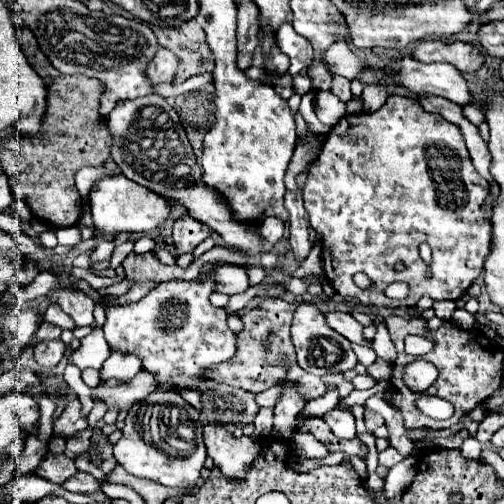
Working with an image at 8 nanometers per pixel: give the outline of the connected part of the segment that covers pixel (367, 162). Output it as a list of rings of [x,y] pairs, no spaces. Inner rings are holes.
[[[389,95],[389,99],[385,101],[385,105],[379,111],[373,113],[347,113],[327,135],[323,149],[317,157],[317,161],[309,167],[307,173],[307,181],[303,187],[303,201],[305,201],[305,211],[309,215],[309,225],[321,235],[323,241],[323,271],[325,277],[329,279],[329,283],[333,285],[333,289],[343,297],[343,299],[357,299],[359,303],[367,305],[367,307],[375,307],[375,309],[391,309],[391,307],[409,307],[415,305],[423,295],[429,295],[433,301],[445,301],[445,299],[459,299],[465,295],[465,291],[469,289],[469,285],[479,277],[479,273],[483,271],[483,263],[491,251],[491,225],[489,221],[483,217],[481,213],[481,205],[485,201],[489,193],[489,181],[479,177],[479,173],[475,173],[475,167],[471,163],[469,151],[465,147],[463,135],[459,133],[459,127],[445,121],[443,117],[435,115],[435,113],[427,113],[417,97],[401,97],[401,95]],[[427,241],[431,251],[433,251],[433,259],[427,265],[421,255],[419,255],[419,245]],[[355,273],[365,273],[371,279],[371,287],[369,289],[361,289],[353,283],[353,275]],[[395,281],[405,281],[409,285],[409,295],[399,301],[399,299],[389,299],[385,295],[387,285],[395,283]]]

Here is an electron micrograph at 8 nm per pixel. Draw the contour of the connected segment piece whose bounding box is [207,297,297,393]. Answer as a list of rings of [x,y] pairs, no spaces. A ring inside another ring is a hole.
[[[265,297],[261,307],[245,311],[241,315],[241,321],[245,323],[245,329],[237,335],[239,345],[237,345],[235,357],[231,361],[215,367],[215,369],[209,369],[207,377],[217,381],[217,383],[227,383],[231,387],[241,387],[241,389],[251,391],[251,393],[261,393],[265,389],[271,389],[273,385],[279,385],[287,377],[289,367],[297,365],[295,347],[293,347],[291,337],[289,337],[291,319],[293,319],[295,309],[297,309],[295,303]]]

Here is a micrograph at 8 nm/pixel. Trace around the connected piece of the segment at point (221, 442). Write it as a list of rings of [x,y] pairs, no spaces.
[[[219,425],[203,427],[207,455],[213,459],[215,467],[221,469],[231,481],[243,481],[253,461],[259,457],[259,437],[233,437],[231,431]]]

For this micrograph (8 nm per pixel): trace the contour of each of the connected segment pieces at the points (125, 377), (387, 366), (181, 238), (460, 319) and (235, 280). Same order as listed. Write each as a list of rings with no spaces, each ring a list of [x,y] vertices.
[[[113,351],[111,357],[101,367],[101,379],[119,379],[119,381],[131,381],[141,369],[141,361],[135,355]]]
[[[377,359],[367,371],[369,371],[375,379],[385,379],[385,381],[389,381],[389,379],[391,379],[391,373],[393,373],[393,367],[391,367],[391,363],[387,363],[387,361],[383,361],[383,359]]]
[[[183,213],[173,223],[171,239],[177,245],[177,253],[183,255],[183,253],[193,253],[193,249],[209,235],[211,235],[211,229],[207,225],[193,219],[189,213]]]
[[[455,309],[455,313],[453,313],[451,321],[453,321],[455,325],[463,327],[463,329],[475,329],[475,327],[477,327],[477,321],[475,321],[475,317],[473,317],[471,313],[467,313],[465,309]]]
[[[221,265],[215,269],[213,273],[217,285],[215,291],[217,293],[225,293],[225,295],[237,295],[249,289],[249,275],[247,275],[247,267],[241,265]]]

